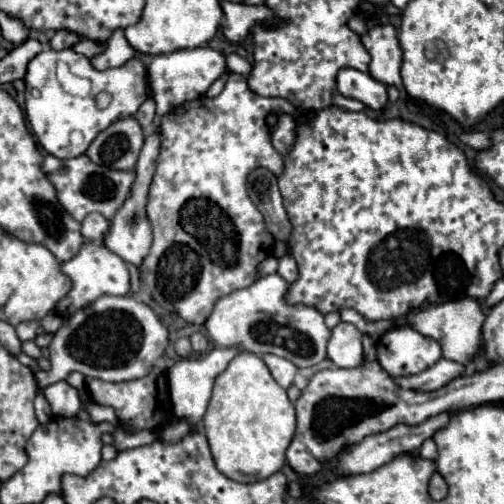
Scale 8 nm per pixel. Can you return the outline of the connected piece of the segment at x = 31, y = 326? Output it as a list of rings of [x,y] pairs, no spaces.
[[[36,320],[21,322],[17,326],[17,336],[19,340],[33,340],[37,336],[37,330],[39,330],[39,323]]]

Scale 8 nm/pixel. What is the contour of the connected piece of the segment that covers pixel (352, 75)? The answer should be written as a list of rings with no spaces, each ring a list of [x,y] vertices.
[[[343,68],[337,74],[337,90],[345,98],[363,102],[371,110],[383,110],[387,106],[387,88],[377,80],[371,80],[365,72],[355,68]]]

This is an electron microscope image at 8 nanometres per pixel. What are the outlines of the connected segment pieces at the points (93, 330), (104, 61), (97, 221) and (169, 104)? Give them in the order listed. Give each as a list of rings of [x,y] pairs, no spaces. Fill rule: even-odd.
[[[101,296],[87,308],[65,318],[49,344],[49,370],[35,372],[39,388],[65,380],[71,372],[99,380],[135,380],[145,376],[153,362],[163,356],[169,332],[157,314],[133,296]]]
[[[115,30],[111,40],[107,40],[105,52],[91,58],[91,66],[95,70],[109,70],[109,68],[123,66],[133,56],[135,56],[135,50],[129,46],[127,38],[123,36],[123,30]]]
[[[89,214],[83,222],[81,222],[81,236],[85,238],[85,240],[95,240],[95,242],[99,242],[99,240],[103,240],[103,232],[107,230],[107,226],[109,226],[109,222],[103,218],[103,216],[99,216],[99,214]]]
[[[209,46],[153,56],[151,62],[145,66],[145,72],[147,72],[147,84],[151,90],[151,98],[157,104],[157,120],[161,120],[161,116],[167,114],[171,108],[177,108],[179,104],[185,104],[189,100],[195,100],[197,96],[203,96],[207,92],[207,88],[225,70],[227,70],[225,56]]]

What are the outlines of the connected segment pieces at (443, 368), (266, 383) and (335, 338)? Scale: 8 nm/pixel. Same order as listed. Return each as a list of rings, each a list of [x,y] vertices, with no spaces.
[[[441,358],[435,366],[431,366],[429,370],[421,372],[421,374],[395,378],[395,380],[397,380],[397,384],[401,388],[411,388],[411,390],[419,390],[419,392],[431,392],[431,390],[439,390],[447,382],[459,378],[463,372],[465,372],[463,364],[451,362],[447,358]]]
[[[243,350],[215,378],[203,430],[221,474],[243,484],[259,482],[285,466],[285,452],[295,434],[295,406],[273,380],[265,362],[257,354]]]
[[[337,324],[331,332],[331,340],[327,344],[327,356],[329,360],[337,366],[337,368],[357,368],[365,362],[365,356],[363,356],[363,346],[361,346],[361,338],[363,334],[353,326],[353,324]]]

